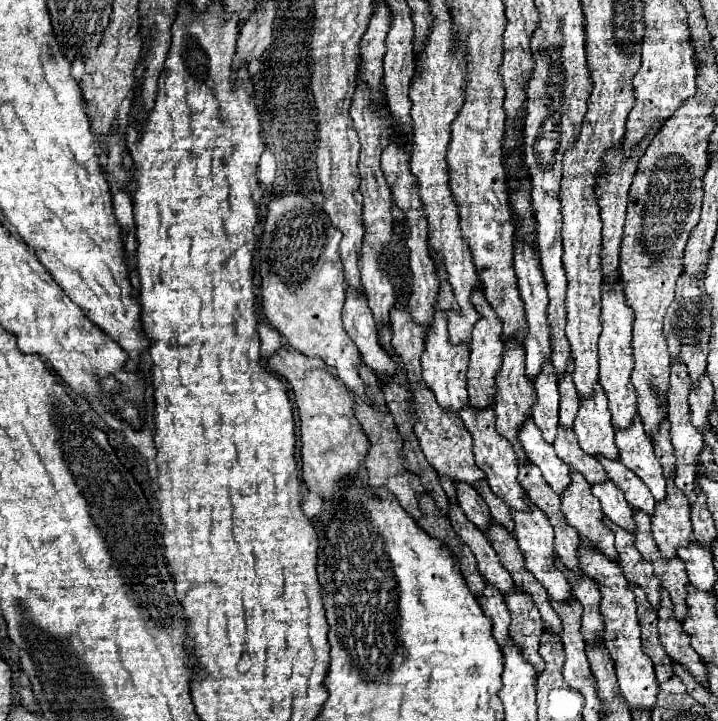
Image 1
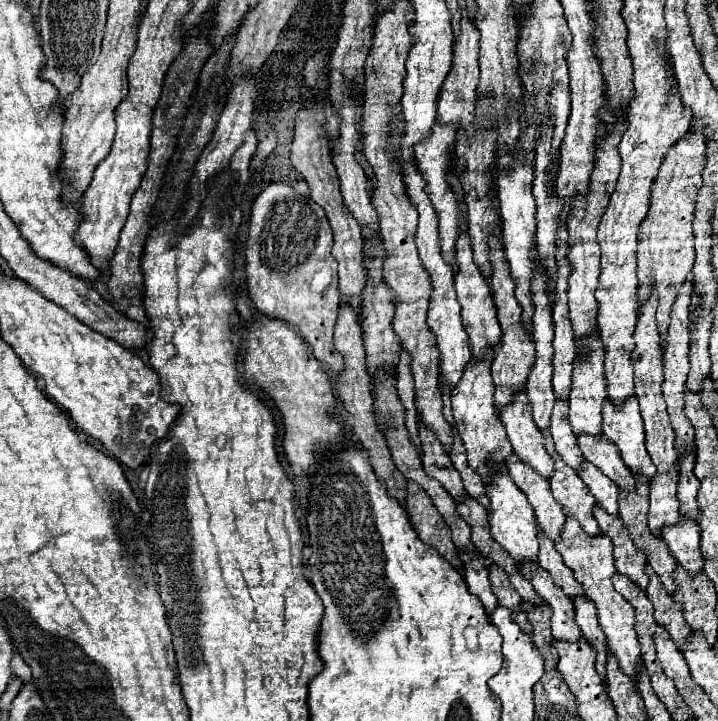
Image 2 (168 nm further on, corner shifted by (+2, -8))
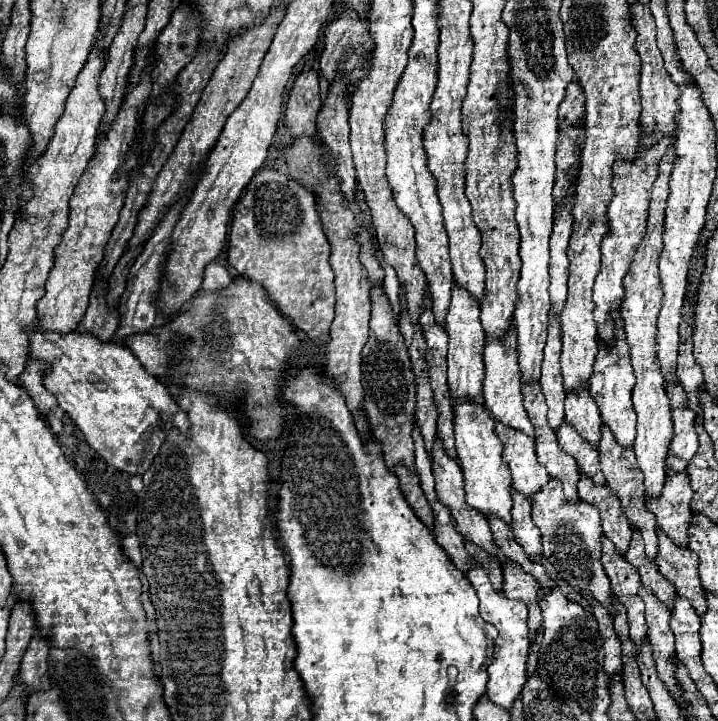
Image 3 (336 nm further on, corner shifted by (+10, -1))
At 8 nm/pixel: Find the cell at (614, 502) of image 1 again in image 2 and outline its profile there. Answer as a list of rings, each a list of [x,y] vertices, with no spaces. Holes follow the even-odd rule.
[[[584,462],[584,468],[580,468],[580,478],[590,488],[596,502],[614,518],[618,518],[618,486],[604,476],[594,464]]]

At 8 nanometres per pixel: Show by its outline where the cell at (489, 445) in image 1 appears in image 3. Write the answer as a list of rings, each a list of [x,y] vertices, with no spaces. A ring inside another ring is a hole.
[[[458,283],[452,285],[452,299],[446,313],[446,331],[450,335],[448,345],[448,387],[452,401],[458,397],[468,397],[476,403],[482,403],[482,381],[484,381],[484,329],[480,325],[480,303]]]

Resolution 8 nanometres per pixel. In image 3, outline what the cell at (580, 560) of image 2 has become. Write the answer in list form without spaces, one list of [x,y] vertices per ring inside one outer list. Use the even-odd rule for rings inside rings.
[[[550,479],[542,491],[532,497],[532,519],[540,529],[542,539],[542,555],[554,565],[564,581],[568,581],[576,591],[590,591],[596,601],[608,605],[610,615],[614,615],[612,607],[612,589],[610,581],[602,569],[602,527],[600,527],[600,511],[578,499],[568,501],[562,493],[562,485],[558,479]]]

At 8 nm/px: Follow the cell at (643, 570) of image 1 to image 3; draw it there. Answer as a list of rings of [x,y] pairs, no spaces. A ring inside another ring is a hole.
[[[580,471],[578,497],[600,509],[604,535],[616,543],[618,551],[626,551],[632,539],[632,527],[630,527],[630,521],[622,513],[618,495],[606,485],[596,485],[584,471]]]

